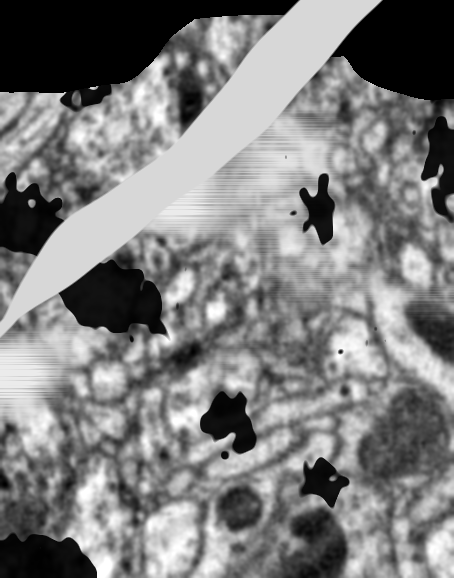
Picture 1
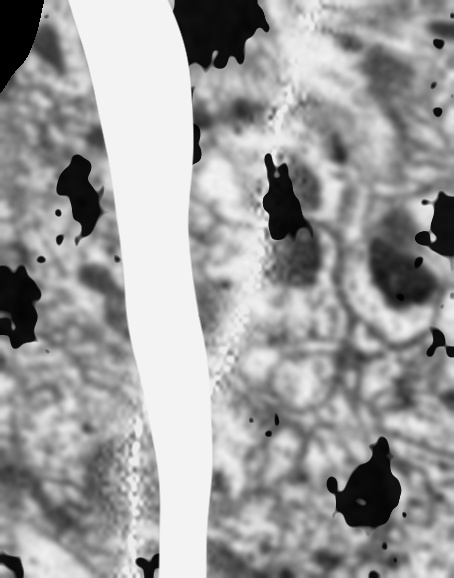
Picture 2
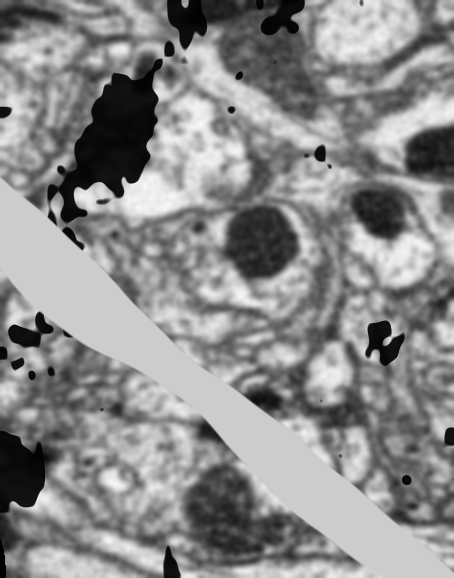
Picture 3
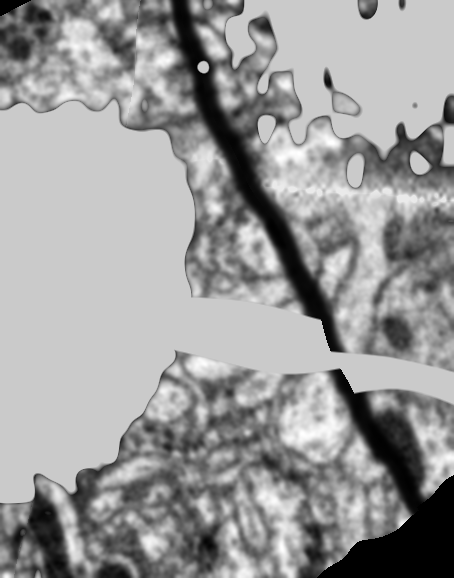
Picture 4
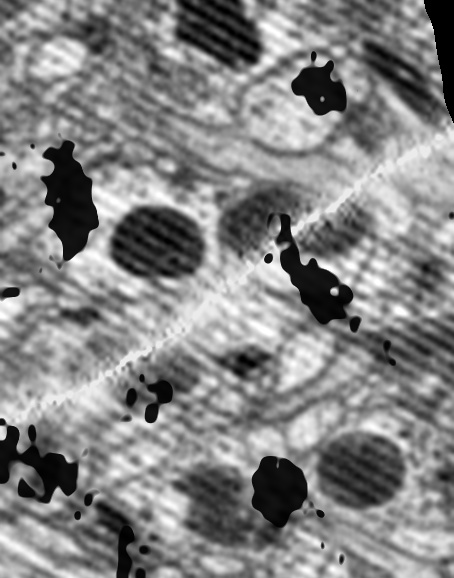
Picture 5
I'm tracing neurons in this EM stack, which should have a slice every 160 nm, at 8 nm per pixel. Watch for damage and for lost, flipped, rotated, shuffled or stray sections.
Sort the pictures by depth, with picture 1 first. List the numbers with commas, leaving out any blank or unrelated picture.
1, 4, 3, 2, 5

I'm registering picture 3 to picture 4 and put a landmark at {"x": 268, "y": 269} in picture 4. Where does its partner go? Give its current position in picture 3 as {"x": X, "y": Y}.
{"x": 294, "y": 285}

